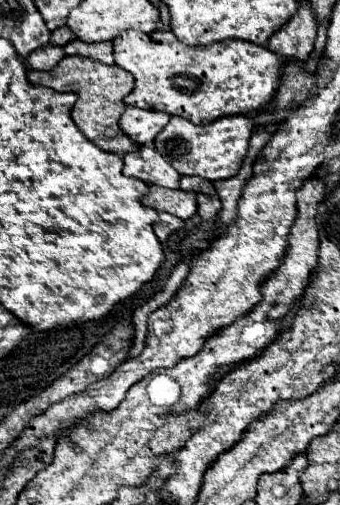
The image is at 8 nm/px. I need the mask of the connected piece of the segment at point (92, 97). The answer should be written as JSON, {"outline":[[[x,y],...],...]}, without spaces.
{"outline":[[[63,57],[51,71],[29,71],[29,81],[33,85],[45,85],[55,91],[69,91],[75,89],[79,99],[73,107],[73,121],[79,127],[79,131],[97,147],[105,151],[115,151],[119,155],[125,155],[129,151],[139,149],[139,145],[119,129],[119,117],[125,111],[125,95],[133,89],[133,75],[119,65],[103,65],[99,61],[87,59],[87,57]]]}

